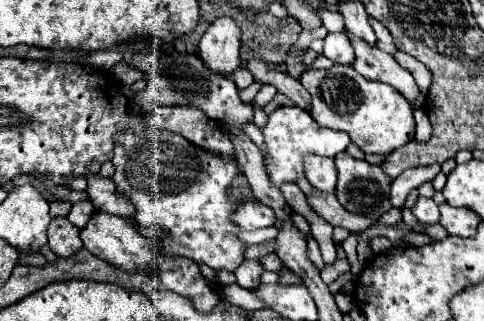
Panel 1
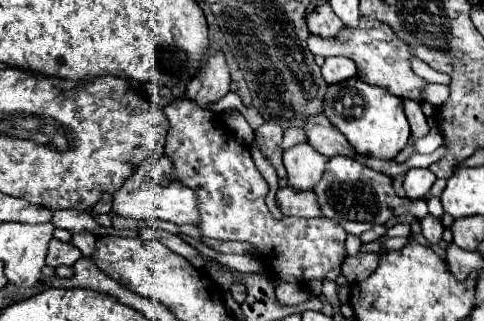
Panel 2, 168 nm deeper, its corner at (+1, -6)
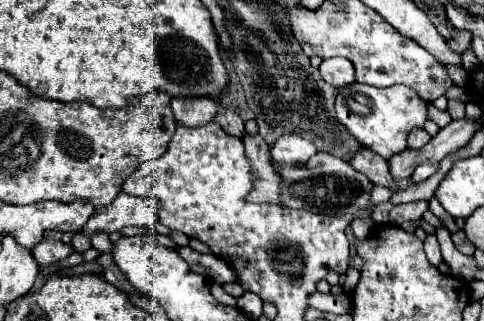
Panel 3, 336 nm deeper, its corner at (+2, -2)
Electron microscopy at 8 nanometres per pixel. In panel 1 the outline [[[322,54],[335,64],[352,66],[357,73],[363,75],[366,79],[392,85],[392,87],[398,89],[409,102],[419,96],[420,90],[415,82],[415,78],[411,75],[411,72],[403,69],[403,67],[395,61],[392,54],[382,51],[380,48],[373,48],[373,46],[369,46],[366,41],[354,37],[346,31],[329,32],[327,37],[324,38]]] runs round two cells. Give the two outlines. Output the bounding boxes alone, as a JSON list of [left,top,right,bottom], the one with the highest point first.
[[323,32,355,66],[346,32,419,102]]

